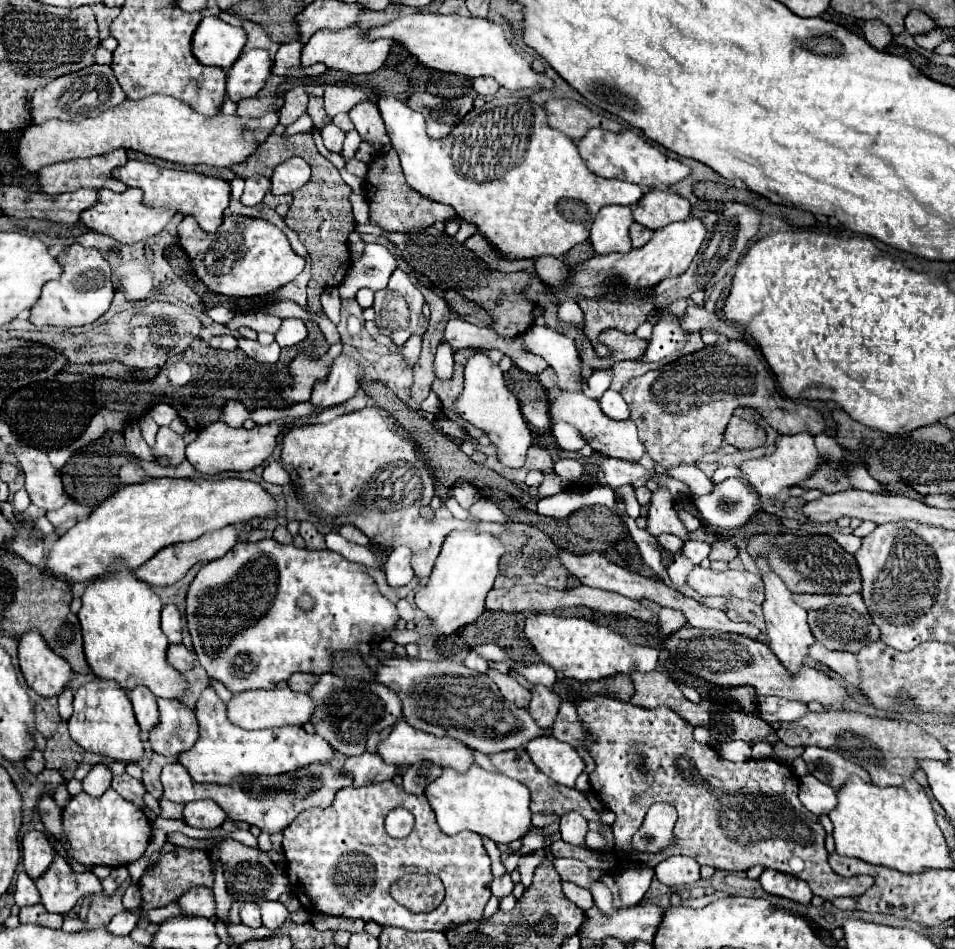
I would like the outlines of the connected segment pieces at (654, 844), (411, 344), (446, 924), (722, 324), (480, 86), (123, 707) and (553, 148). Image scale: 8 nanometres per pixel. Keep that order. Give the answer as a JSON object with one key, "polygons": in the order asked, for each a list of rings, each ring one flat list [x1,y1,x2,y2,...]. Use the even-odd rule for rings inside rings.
{"polygons":[[[653,804,633,836,633,848,637,852,657,852,673,842,673,824,677,812,671,804]],[[411,336,405,344,403,344,403,350,401,350,401,360,405,366,413,368,417,358,419,358,419,352,421,352,421,338,419,336]],[[379,782,379,784,367,784,367,786,347,786,341,788,335,796,335,802,329,808,311,808,301,812,301,816,289,824,283,830,283,854,287,860,287,878,289,884,295,888,291,890,295,896,297,892,305,898,299,898,303,908,315,910,329,916,345,916,345,918,361,918,365,922,377,922,379,926,397,926,403,930,435,930,435,932,447,932,455,926,477,922,483,916,483,908,491,898,491,860,487,856,487,850,483,846,483,840,475,832,461,832,455,836,447,836,441,832,441,828,435,822,435,812,431,810,431,804,425,796,411,796,401,786,393,782],[405,808,415,816,415,828,413,832,403,838,395,840,385,832,385,816,395,810],[405,874,435,874,441,878,445,886,445,900,443,904,425,914,413,914,401,904,395,904,395,900,389,894,389,888,395,880,399,880]],[[687,306,687,310,677,316,677,320,685,334,709,328,709,330,717,330,727,338,743,338,743,334,735,326,727,324,725,320,719,320,717,314,709,314,705,308,699,308,699,306]],[[475,78,473,82,471,82,471,86,473,86,473,90,477,92,477,94,481,94,481,96,493,96,497,90,499,90,499,84,493,80,493,78]],[[91,680,83,684,73,700,73,716,67,722,71,738,87,752,101,754,115,762,135,764,143,758,145,746,139,738,141,728,133,716,131,702,127,694,115,682,107,680]],[[385,94,377,106,391,144,401,158,407,184,421,196,455,208,457,216,477,226,477,232,485,236,487,242,505,260,533,260,545,254,561,258,573,246,589,238,593,218,603,206,633,206,643,196,643,190,637,184,607,180,589,172,579,156,575,142,563,136,559,130,551,130,551,126,545,124,543,108,527,98,517,102,509,98,493,98,485,102,485,106,473,108,443,140,431,140,425,134,423,116,411,110,403,100]]]}

